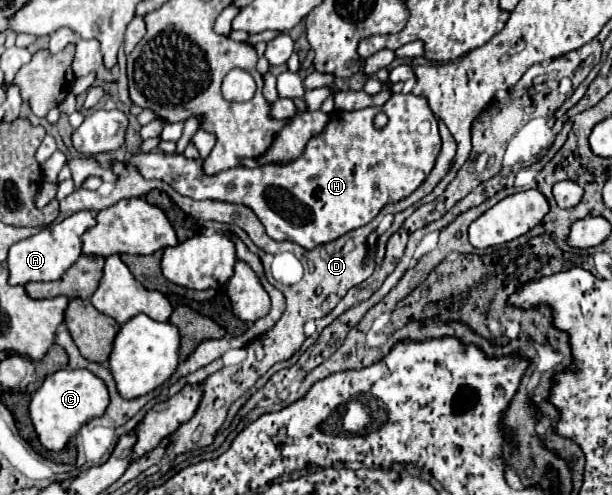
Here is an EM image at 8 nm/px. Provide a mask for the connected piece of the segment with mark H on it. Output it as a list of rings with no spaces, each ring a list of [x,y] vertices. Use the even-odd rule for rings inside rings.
[[[394,93],[390,101],[382,107],[344,111],[344,117],[342,113],[332,111],[324,131],[314,135],[306,143],[302,155],[290,163],[270,163],[270,165],[260,165],[256,169],[232,167],[216,175],[204,173],[202,159],[186,159],[184,155],[178,155],[178,153],[166,155],[166,153],[152,151],[152,153],[132,157],[130,163],[136,165],[146,179],[160,179],[180,195],[186,195],[192,199],[216,199],[216,201],[246,205],[256,213],[256,217],[266,227],[266,233],[274,241],[294,241],[304,249],[314,249],[318,245],[324,245],[342,237],[352,229],[358,229],[370,223],[384,205],[406,199],[412,191],[416,191],[432,171],[434,161],[440,153],[440,145],[442,143],[438,135],[438,121],[432,109],[428,107],[428,101],[414,93],[408,93],[408,95]],[[380,111],[384,111],[390,117],[390,121],[386,123],[386,127],[376,129],[374,117]]]

